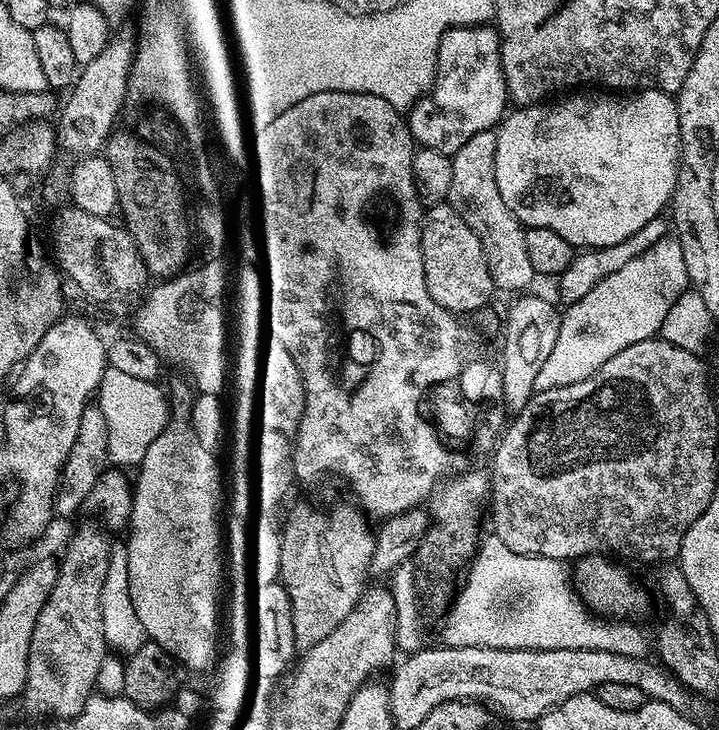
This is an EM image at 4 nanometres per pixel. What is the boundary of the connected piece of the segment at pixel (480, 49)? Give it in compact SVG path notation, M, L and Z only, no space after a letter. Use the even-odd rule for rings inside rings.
M477 26L452 29L452 65L443 69L442 77L430 96L432 105L428 112L421 114L420 121L415 121L414 124L414 135L423 147L437 148L445 154L455 154L476 134L493 131L509 111L507 81L500 74L488 76L488 56L495 52L497 55L498 52L498 32L493 28Z

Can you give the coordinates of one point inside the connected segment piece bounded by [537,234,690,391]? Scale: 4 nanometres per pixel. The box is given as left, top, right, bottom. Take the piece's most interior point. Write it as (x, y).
(629, 306)

